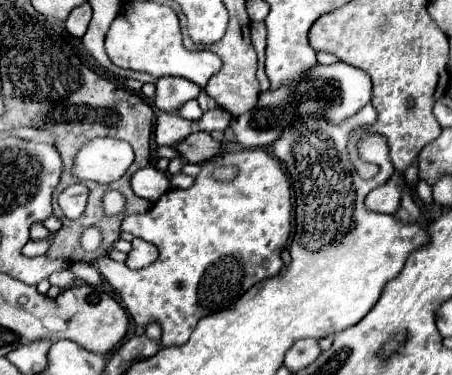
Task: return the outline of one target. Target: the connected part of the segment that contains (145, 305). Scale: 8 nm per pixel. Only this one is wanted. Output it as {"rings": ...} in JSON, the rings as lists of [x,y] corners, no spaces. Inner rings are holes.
{"rings":[[[239,150],[221,152],[219,156],[201,164],[201,172],[195,184],[187,190],[173,188],[165,192],[149,212],[125,216],[121,232],[133,232],[133,236],[151,242],[159,250],[159,258],[141,270],[129,270],[125,264],[115,264],[111,258],[99,258],[99,272],[119,292],[127,314],[137,326],[145,326],[151,320],[161,324],[161,346],[181,346],[189,340],[195,324],[213,312],[219,312],[239,300],[253,284],[279,274],[283,268],[281,250],[287,244],[291,232],[292,191],[291,182],[281,170],[279,160],[263,150]],[[233,164],[239,168],[239,176],[233,182],[215,182],[211,172],[217,166]]]}

